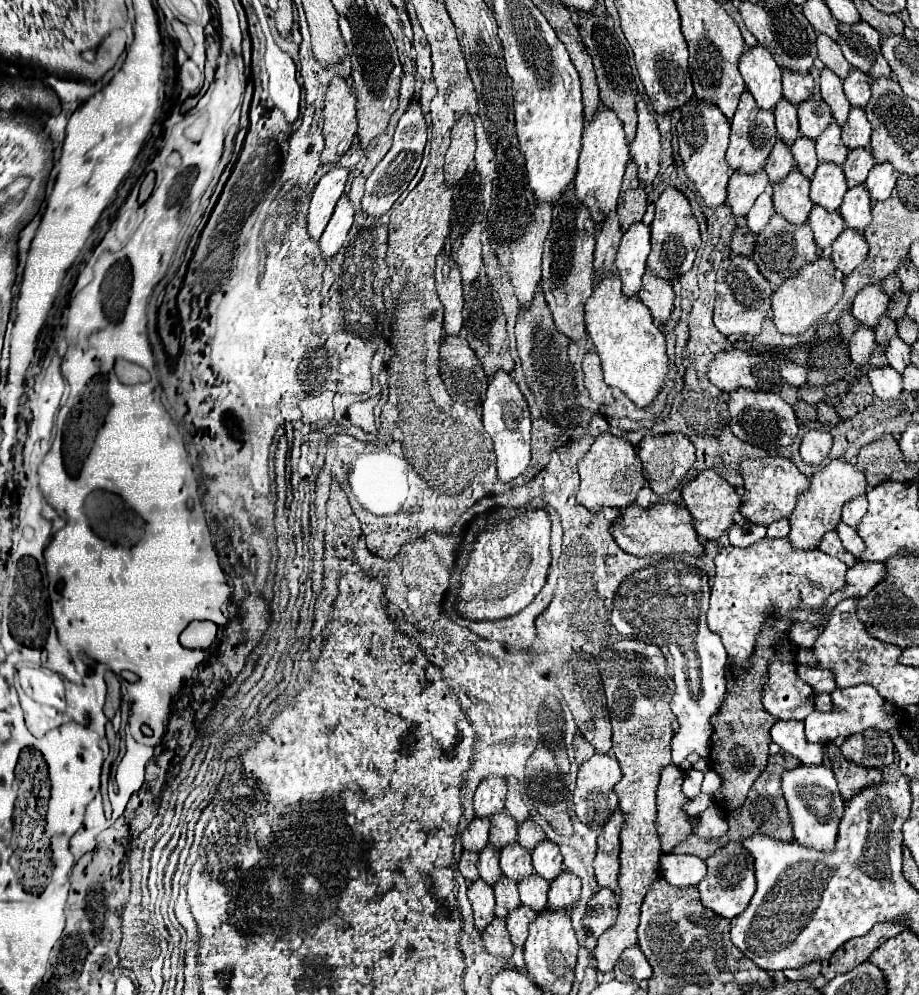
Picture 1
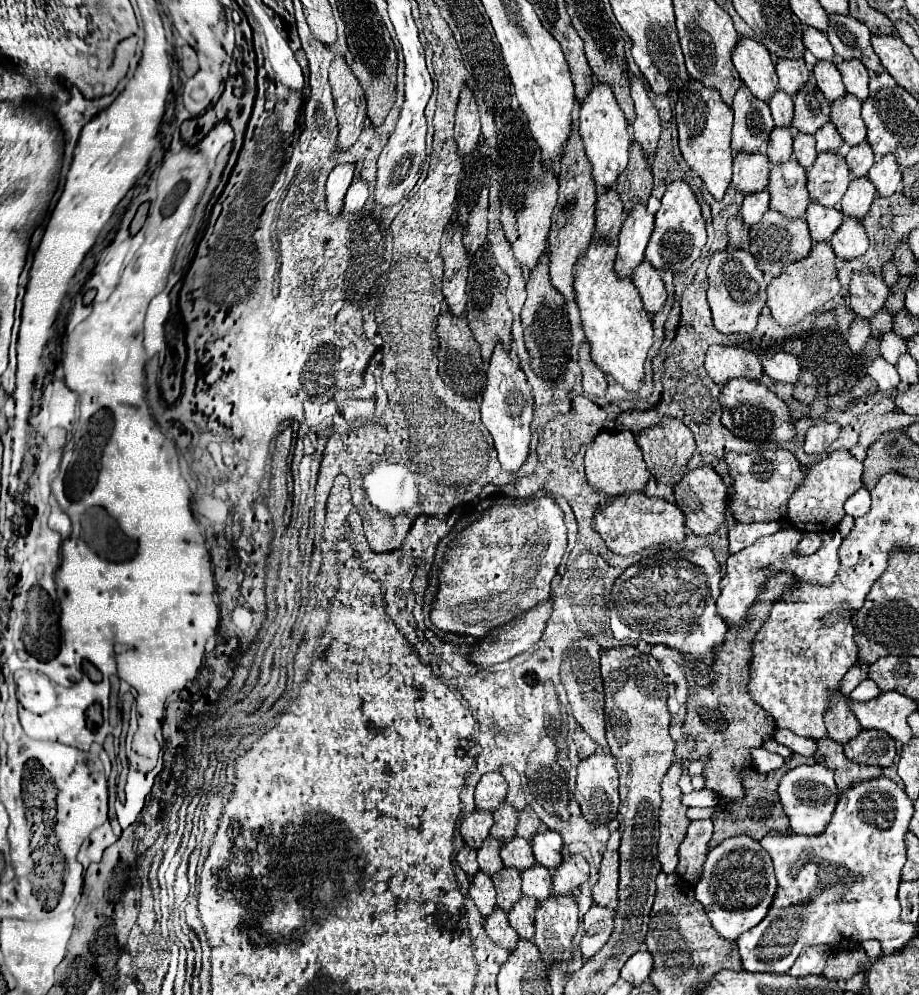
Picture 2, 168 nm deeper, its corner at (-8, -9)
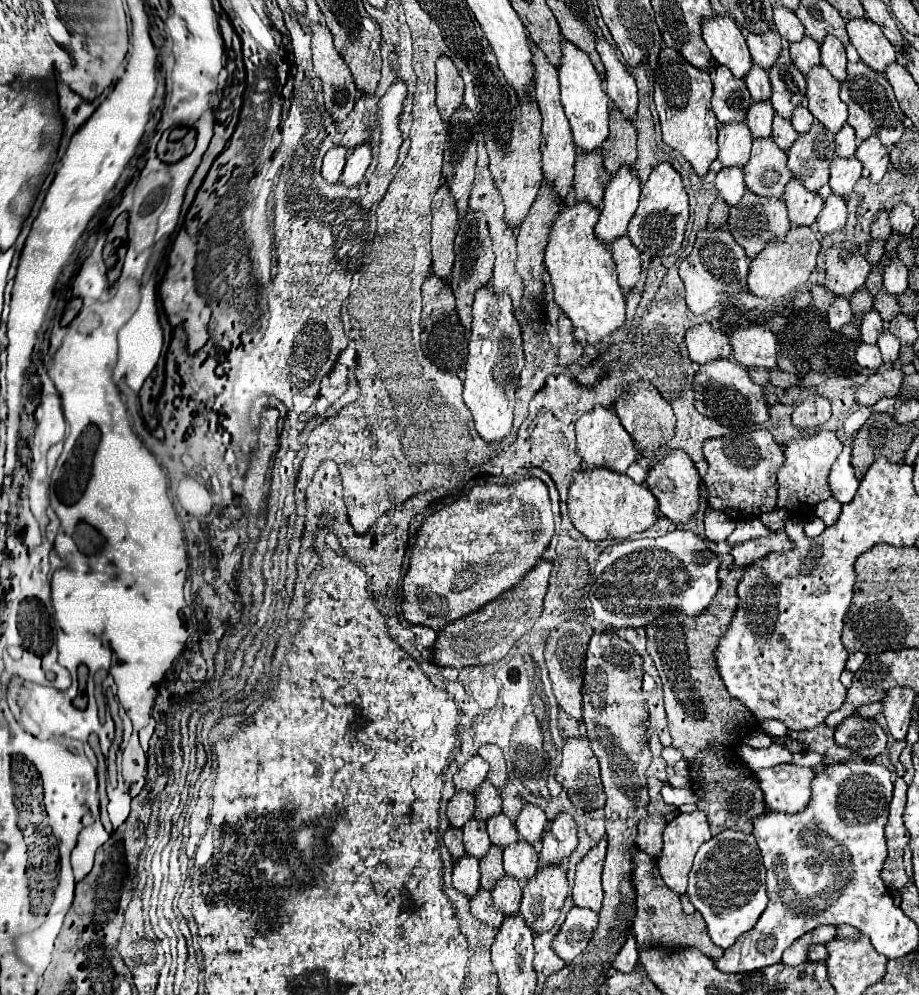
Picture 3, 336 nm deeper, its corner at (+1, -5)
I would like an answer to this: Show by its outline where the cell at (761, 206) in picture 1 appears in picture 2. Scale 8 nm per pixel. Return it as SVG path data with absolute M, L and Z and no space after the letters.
M763 189L759 193L743 193L741 203L741 215L747 225L755 225L761 221L763 213L769 209L769 191Z

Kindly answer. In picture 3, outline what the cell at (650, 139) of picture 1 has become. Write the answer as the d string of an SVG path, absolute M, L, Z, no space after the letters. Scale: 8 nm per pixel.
M596 41L598 53L602 57L602 63L606 67L606 93L614 101L616 109L626 117L634 119L638 113L638 87L626 65L618 59L616 51L604 41Z

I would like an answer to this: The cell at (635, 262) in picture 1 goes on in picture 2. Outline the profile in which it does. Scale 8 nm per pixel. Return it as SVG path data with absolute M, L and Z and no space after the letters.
M643 203L633 205L619 231L615 259L615 271L619 273L619 277L631 277L633 269L643 261L651 233L653 233L653 215L647 213L647 207Z

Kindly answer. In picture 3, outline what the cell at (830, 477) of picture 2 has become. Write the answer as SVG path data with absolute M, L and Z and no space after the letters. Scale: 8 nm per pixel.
M822 431L812 437L804 439L792 439L784 447L786 461L782 469L778 471L778 509L786 509L790 515L798 515L800 519L808 519L814 515L814 507L828 497L832 497L830 485L828 485L828 475L832 465L836 463L838 455L842 451L842 443L838 441L836 433Z

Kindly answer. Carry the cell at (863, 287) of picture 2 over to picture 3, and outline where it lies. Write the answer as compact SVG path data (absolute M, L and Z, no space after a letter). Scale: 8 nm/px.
M838 243L826 251L826 287L838 295L850 299L856 291L866 287L870 275L870 263L860 255L860 249L850 243Z

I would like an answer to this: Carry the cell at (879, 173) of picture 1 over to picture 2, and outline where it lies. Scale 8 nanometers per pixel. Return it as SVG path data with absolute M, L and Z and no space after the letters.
M889 153L887 157L879 157L875 161L875 165L869 169L867 177L871 179L871 183L875 185L875 189L881 197L891 197L901 183L901 169L899 169L895 157L891 157L891 153Z

